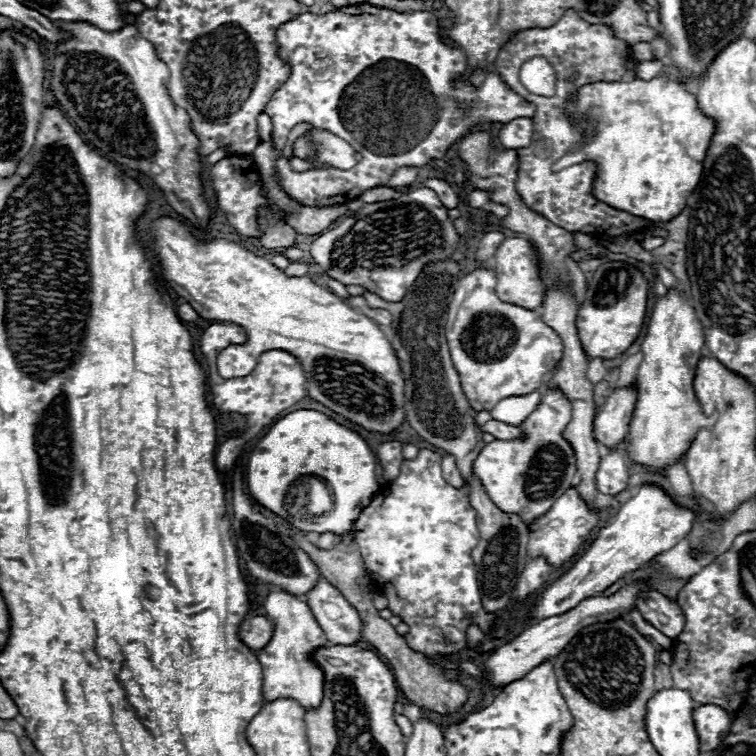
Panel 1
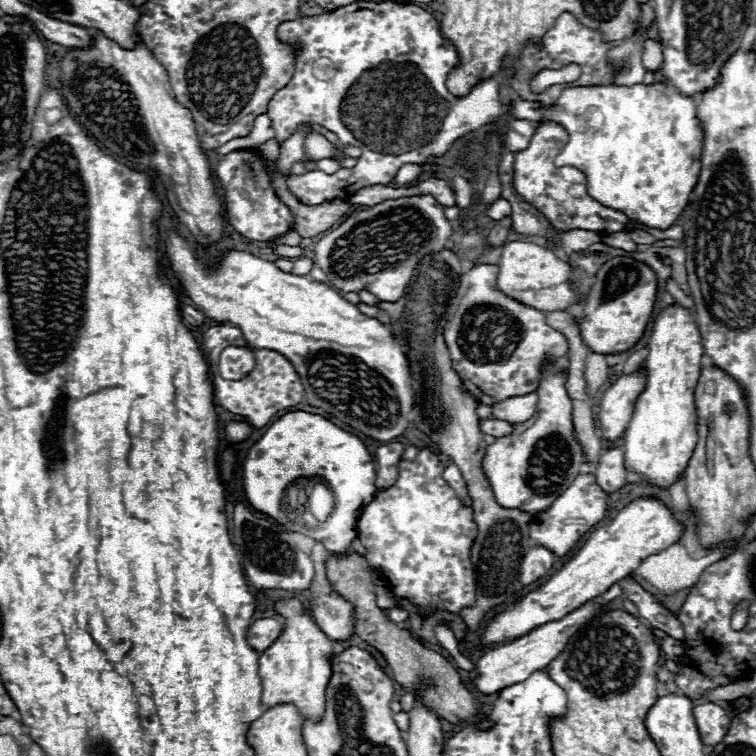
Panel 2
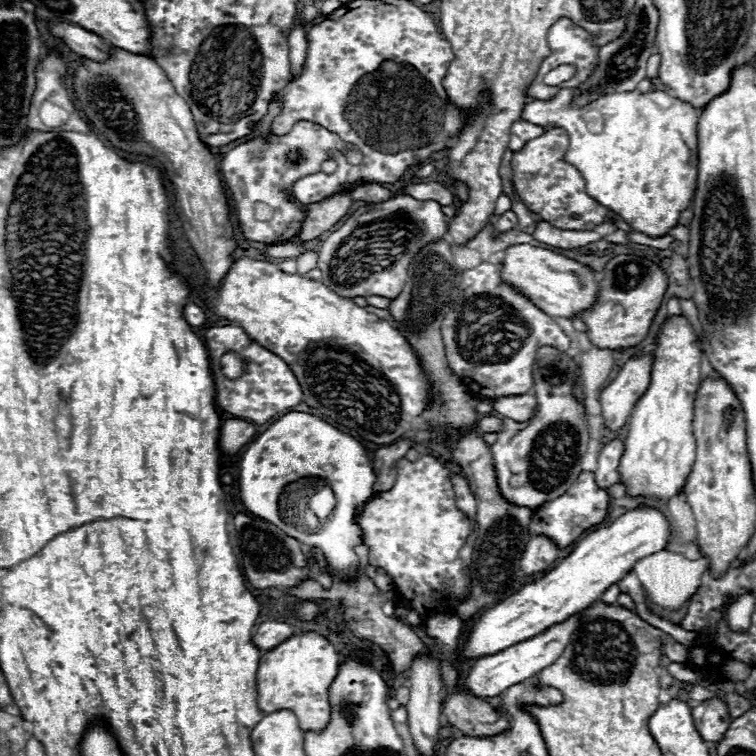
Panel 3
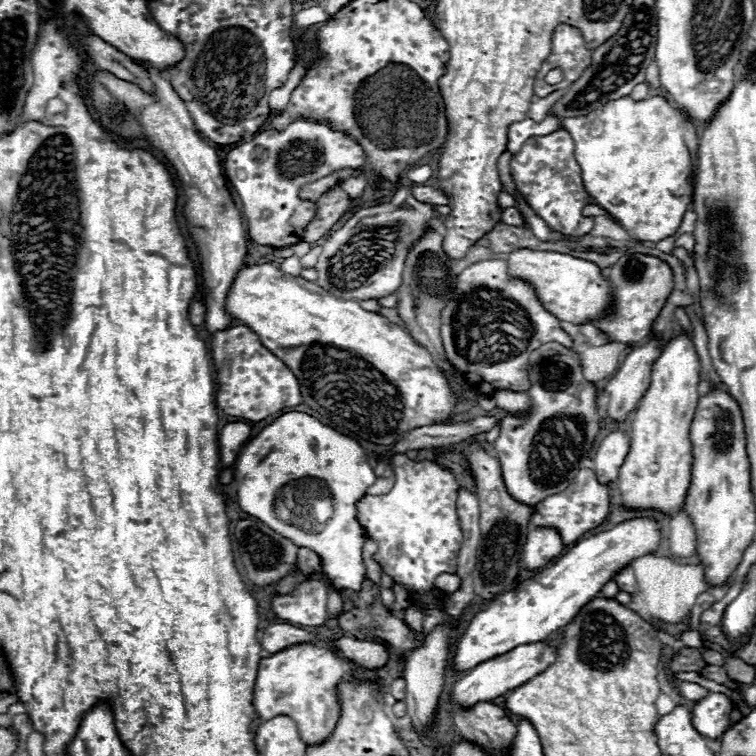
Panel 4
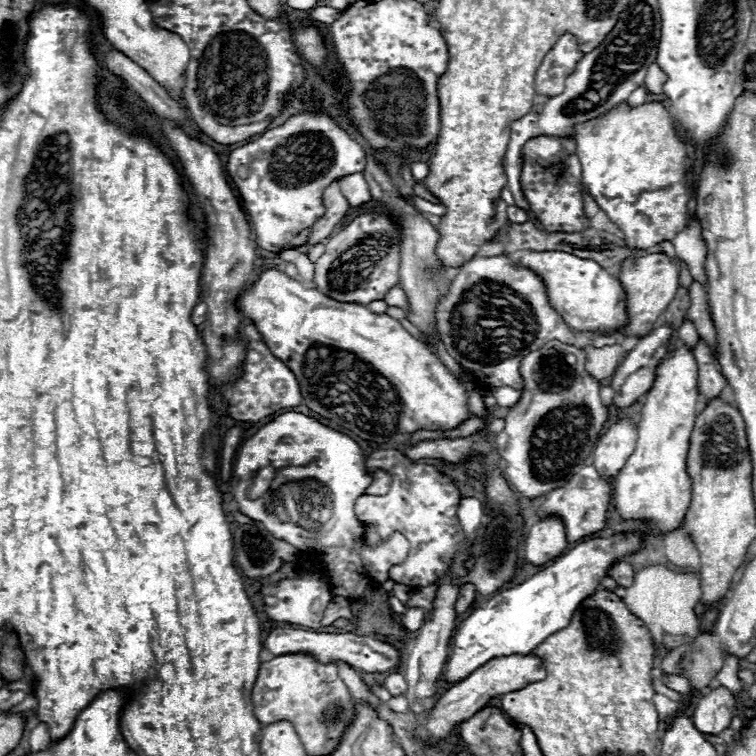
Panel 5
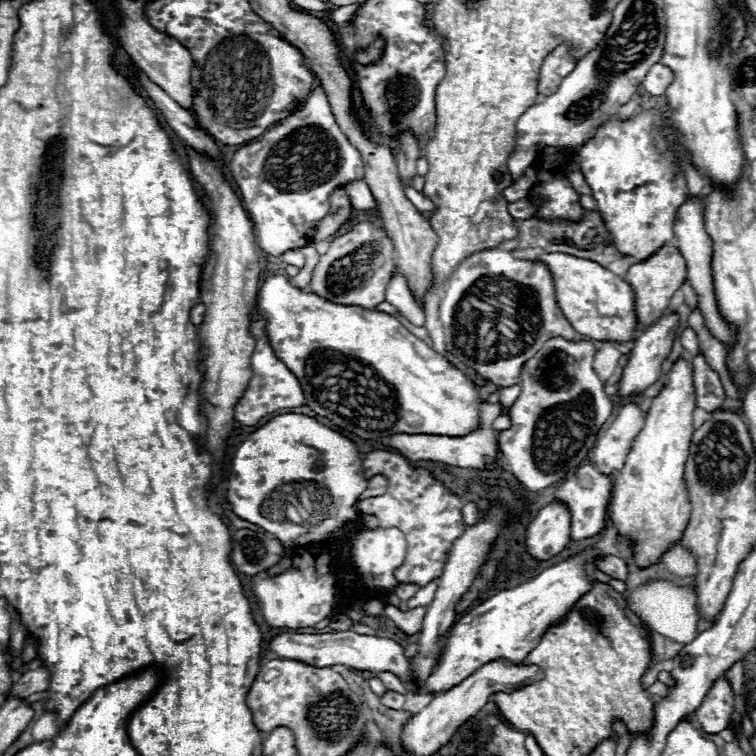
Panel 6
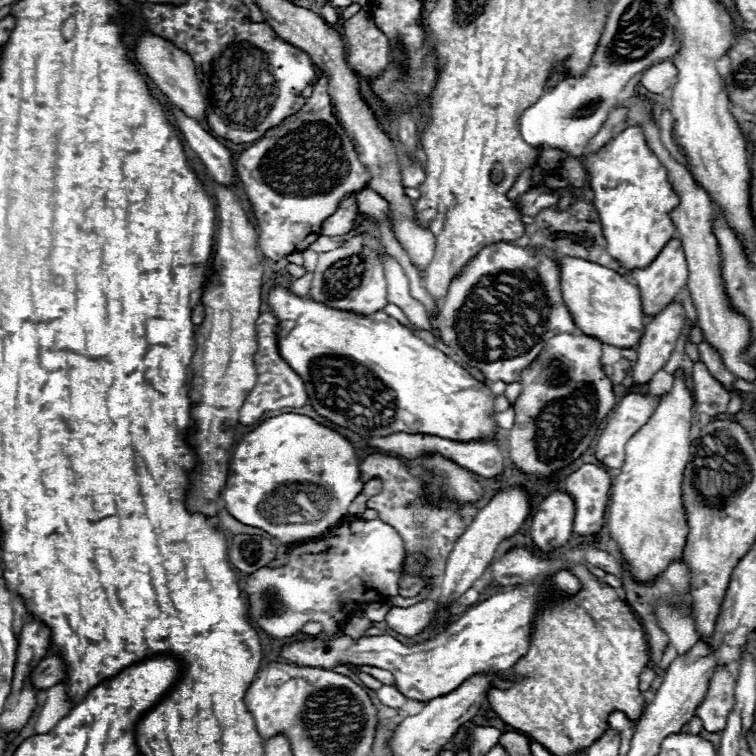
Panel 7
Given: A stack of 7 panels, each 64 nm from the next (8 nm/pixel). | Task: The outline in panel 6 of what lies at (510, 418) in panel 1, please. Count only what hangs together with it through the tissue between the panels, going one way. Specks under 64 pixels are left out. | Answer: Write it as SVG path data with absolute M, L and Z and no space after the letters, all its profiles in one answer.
M518 384L508 386L508 388L502 388L502 392L500 392L500 402L502 402L506 408L510 408L510 406L516 402L518 394L520 394L520 386L518 386Z

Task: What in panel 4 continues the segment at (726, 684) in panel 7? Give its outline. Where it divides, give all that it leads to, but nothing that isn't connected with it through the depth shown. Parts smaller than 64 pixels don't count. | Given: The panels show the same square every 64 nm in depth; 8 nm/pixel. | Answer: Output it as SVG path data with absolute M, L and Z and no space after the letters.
M712 692L692 708L692 724L706 738L720 738L730 728L732 700L726 694Z

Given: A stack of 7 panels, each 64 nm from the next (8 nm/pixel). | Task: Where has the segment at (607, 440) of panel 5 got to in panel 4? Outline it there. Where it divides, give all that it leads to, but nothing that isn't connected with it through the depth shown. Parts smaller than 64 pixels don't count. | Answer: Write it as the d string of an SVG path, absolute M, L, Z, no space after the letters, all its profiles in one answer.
M612 430L598 446L594 454L594 472L598 482L608 484L618 478L618 470L630 452L630 434L624 430Z

